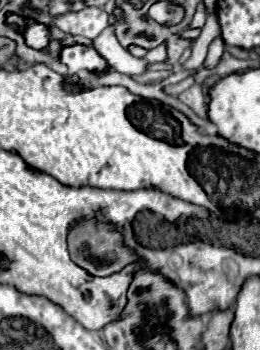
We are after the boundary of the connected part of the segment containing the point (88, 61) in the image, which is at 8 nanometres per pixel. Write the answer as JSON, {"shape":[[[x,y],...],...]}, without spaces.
{"shape":[[[69,45],[69,47],[61,47],[59,61],[67,67],[65,83],[69,83],[73,87],[83,87],[79,71],[87,71],[91,75],[101,75],[101,73],[109,71],[107,61],[91,45]]]}

